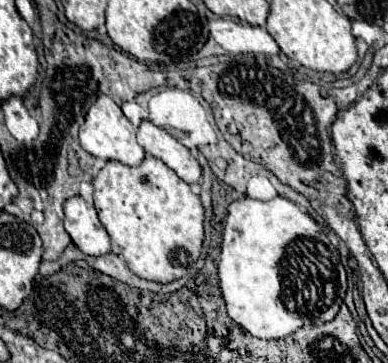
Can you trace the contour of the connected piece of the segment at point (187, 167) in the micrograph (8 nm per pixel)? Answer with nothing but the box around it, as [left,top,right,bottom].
[137,121,201,183]

